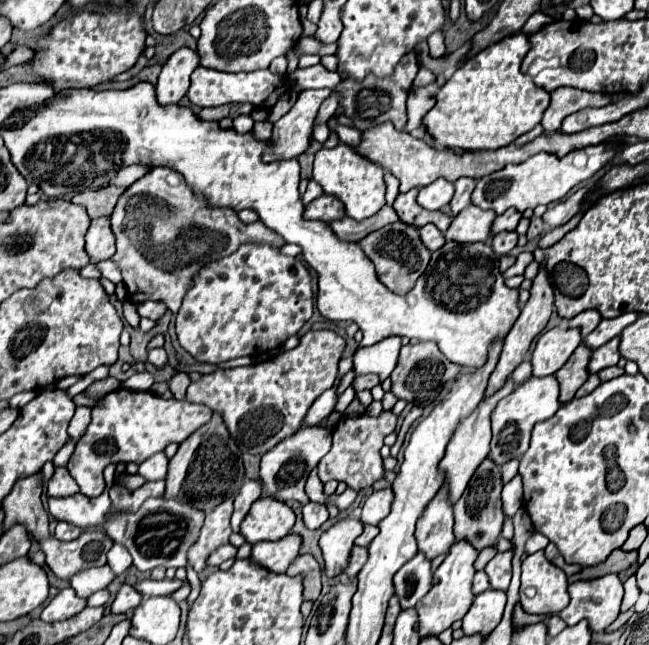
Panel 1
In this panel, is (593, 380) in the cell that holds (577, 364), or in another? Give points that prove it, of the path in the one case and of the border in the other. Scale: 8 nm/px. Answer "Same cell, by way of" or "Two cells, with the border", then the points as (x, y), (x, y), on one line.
Two cells, with the border (575, 397), (576, 391), (582, 386), (582, 383), (585, 383), (585, 380), (587, 380), (587, 378), (589, 378), (590, 375)

